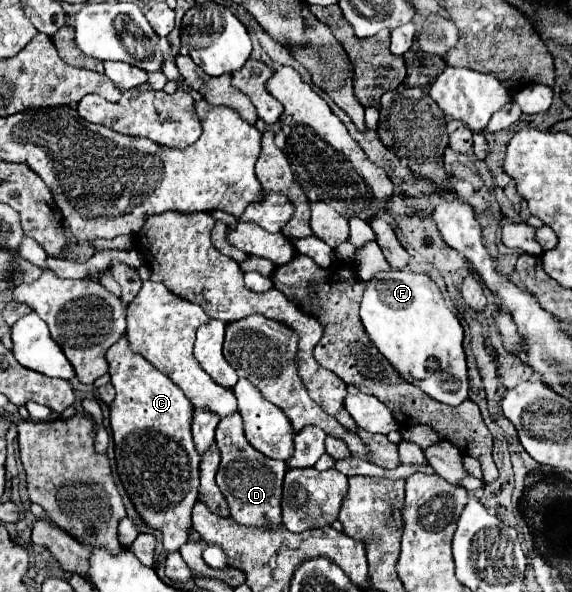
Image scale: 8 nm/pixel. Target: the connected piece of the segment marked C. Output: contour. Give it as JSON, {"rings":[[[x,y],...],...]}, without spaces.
{"rings":[[[123,336],[119,338],[109,350],[107,350],[107,362],[109,362],[109,376],[111,384],[117,390],[115,400],[111,402],[111,430],[115,440],[115,460],[117,460],[117,472],[119,478],[131,496],[137,512],[141,514],[143,522],[151,524],[155,528],[155,514],[167,514],[161,520],[161,532],[163,532],[163,550],[165,554],[177,552],[181,544],[187,542],[187,522],[183,520],[183,514],[191,514],[193,504],[197,502],[197,488],[199,488],[199,454],[195,450],[193,438],[191,438],[191,418],[193,418],[193,406],[185,398],[185,394],[165,378],[155,366],[151,366],[147,360],[143,360],[141,354],[133,352],[129,346],[129,340]]]}

